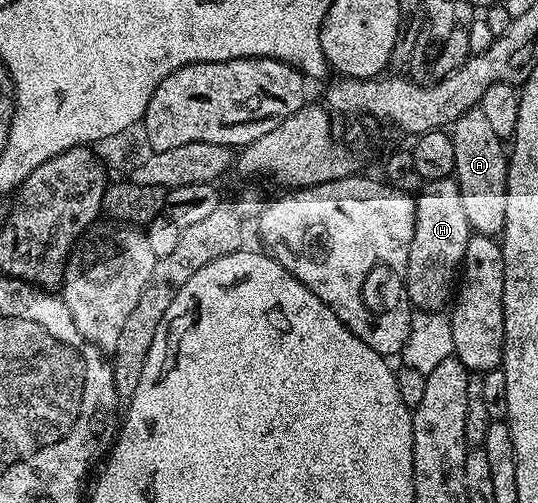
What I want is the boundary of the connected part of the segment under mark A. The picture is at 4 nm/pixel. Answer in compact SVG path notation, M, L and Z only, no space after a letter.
M478 106L461 114L450 125L449 135L453 142L455 159L454 179L461 190L461 203L465 206L465 218L469 218L472 233L498 237L505 226L505 202L507 201L508 149L497 138L491 123Z

